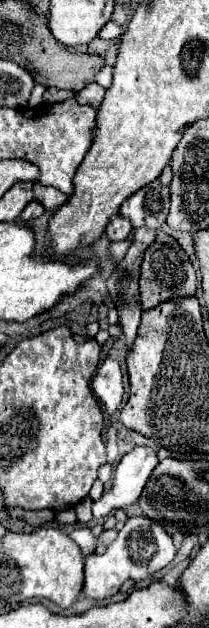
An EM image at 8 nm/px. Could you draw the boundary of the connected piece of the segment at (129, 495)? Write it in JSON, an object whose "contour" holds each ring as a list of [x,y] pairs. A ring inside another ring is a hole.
{"contour":[[[135,446],[131,452],[123,454],[119,466],[115,468],[111,490],[93,502],[93,518],[103,518],[113,508],[127,508],[137,502],[157,464],[159,458],[149,446]]]}

